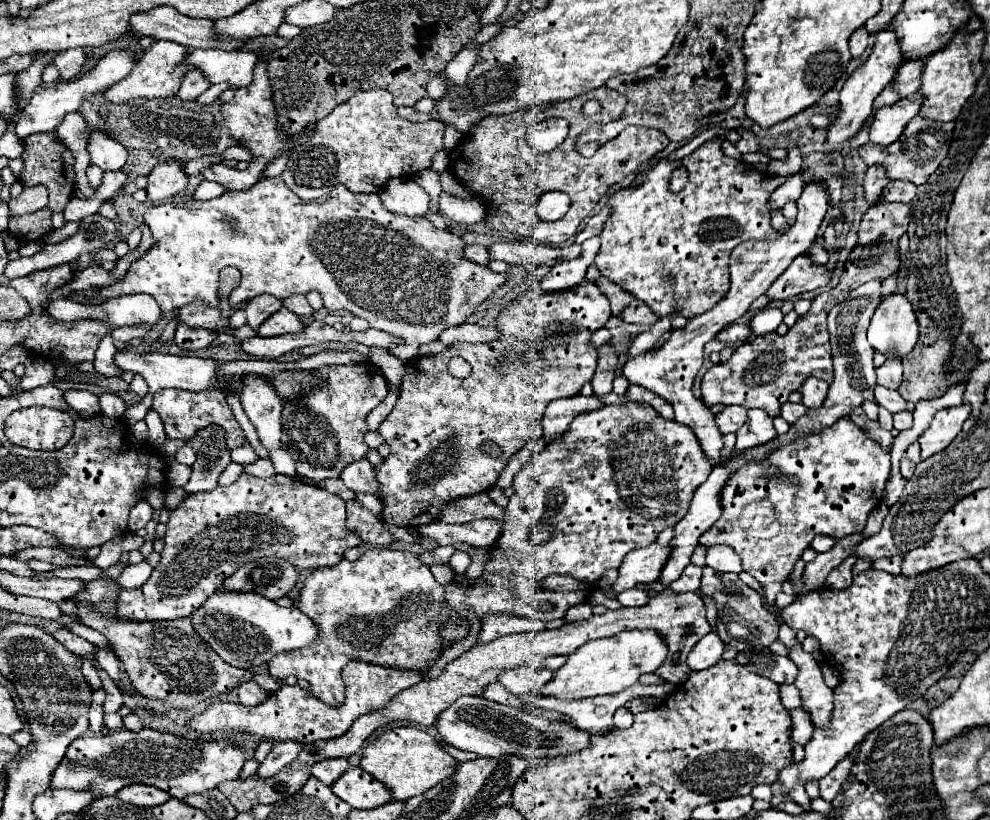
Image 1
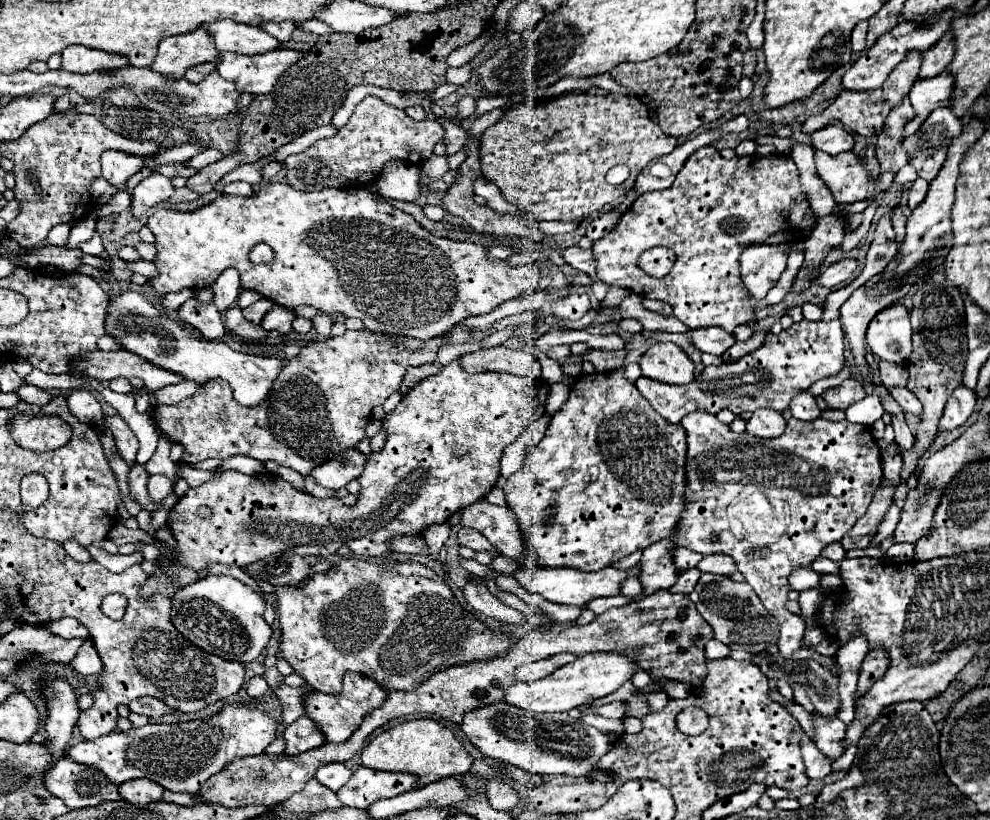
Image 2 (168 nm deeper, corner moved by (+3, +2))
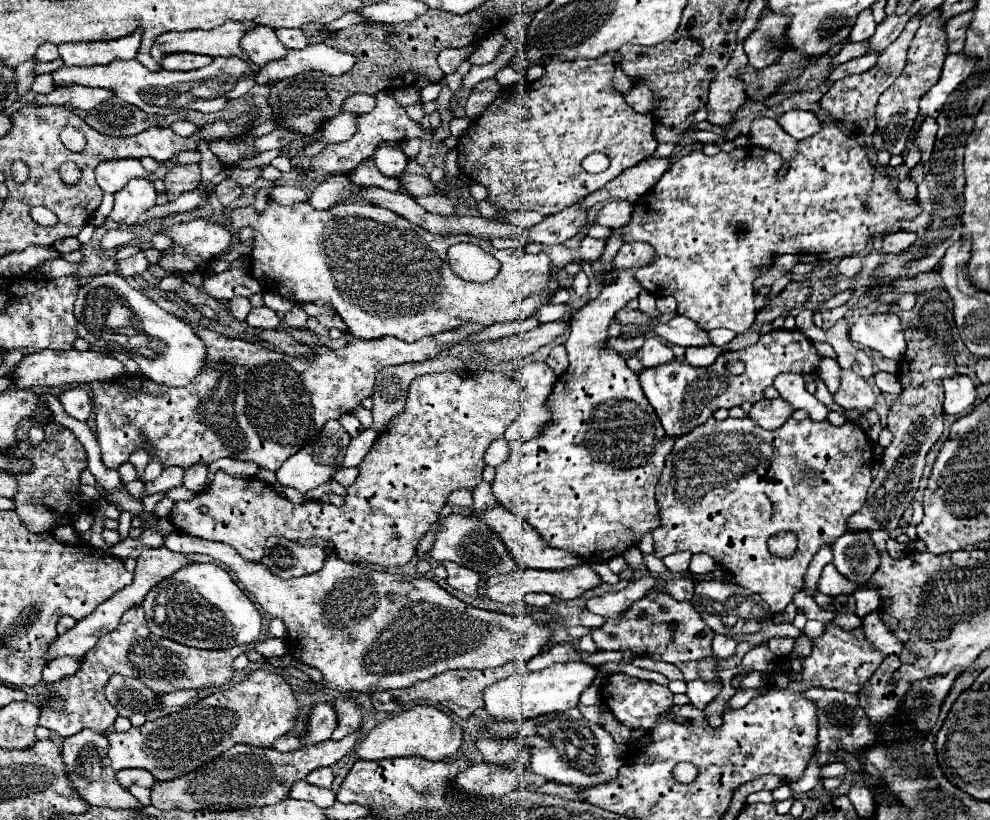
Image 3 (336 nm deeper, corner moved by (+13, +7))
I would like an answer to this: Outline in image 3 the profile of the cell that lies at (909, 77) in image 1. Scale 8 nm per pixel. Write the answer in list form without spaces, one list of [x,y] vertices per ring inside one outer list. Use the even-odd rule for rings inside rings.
[[[972,11],[960,13],[946,23],[946,33],[948,33],[948,51],[950,53],[960,53],[964,49],[964,39],[968,31],[968,23],[972,21]]]

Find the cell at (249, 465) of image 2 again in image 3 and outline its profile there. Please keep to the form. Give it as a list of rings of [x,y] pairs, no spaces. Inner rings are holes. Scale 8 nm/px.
[[[194,465],[184,471],[182,485],[192,491],[202,491],[206,487],[206,475],[208,475],[208,465]]]

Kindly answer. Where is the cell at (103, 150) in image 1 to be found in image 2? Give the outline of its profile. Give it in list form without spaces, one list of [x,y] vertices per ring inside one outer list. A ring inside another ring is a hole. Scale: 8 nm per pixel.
[[[106,150],[100,162],[102,162],[102,176],[118,188],[122,188],[122,184],[142,168],[140,156],[126,156],[126,152],[114,150]]]

